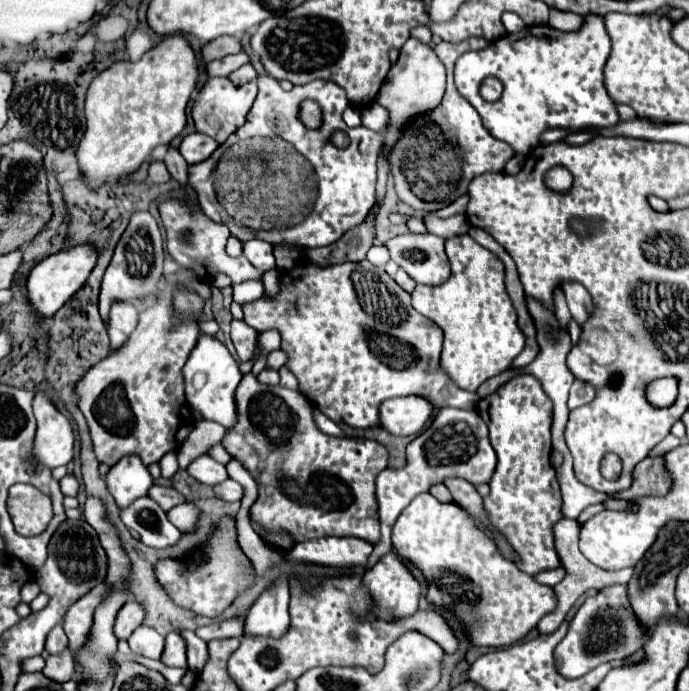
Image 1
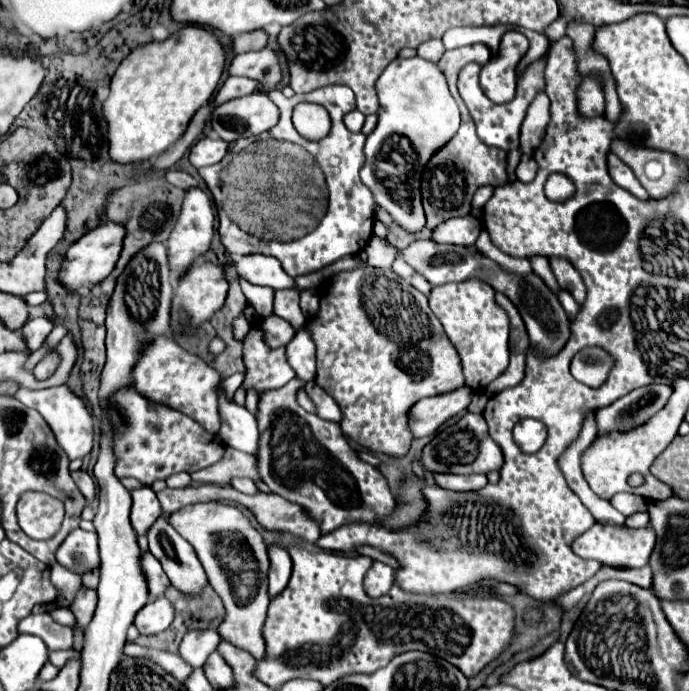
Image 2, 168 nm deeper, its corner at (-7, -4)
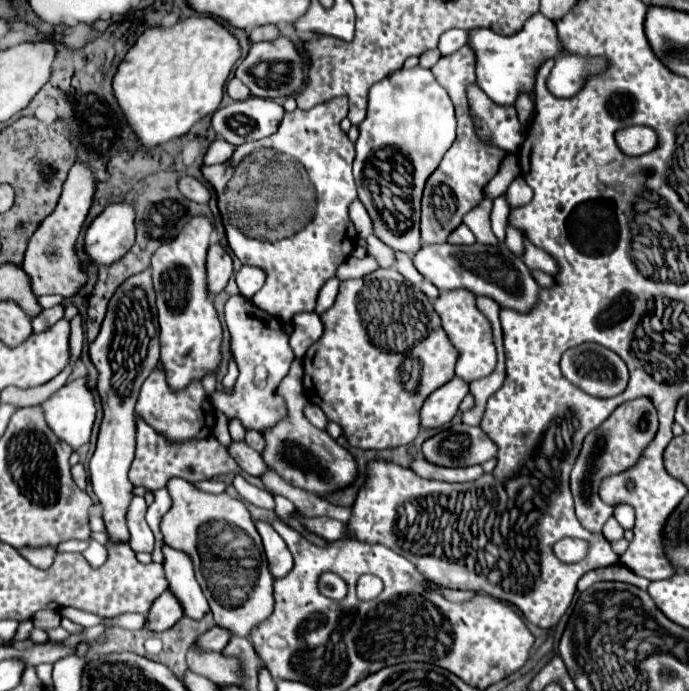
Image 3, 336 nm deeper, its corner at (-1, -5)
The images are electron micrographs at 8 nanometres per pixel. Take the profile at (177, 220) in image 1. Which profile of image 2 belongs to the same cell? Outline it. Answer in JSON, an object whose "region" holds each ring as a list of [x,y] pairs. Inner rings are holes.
{"region":[[[240,279],[240,287],[242,293],[246,295],[248,303],[252,307],[256,307],[256,313],[260,317],[268,317],[272,315],[272,305],[274,305],[274,289],[272,287],[256,287],[252,283],[248,283],[246,279]]]}

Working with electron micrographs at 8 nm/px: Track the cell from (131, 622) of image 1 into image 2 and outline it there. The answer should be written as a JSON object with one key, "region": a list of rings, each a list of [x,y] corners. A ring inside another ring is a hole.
{"region":[[[156,597],[148,601],[134,619],[134,627],[140,635],[154,635],[164,631],[174,619],[174,609],[166,597]]]}

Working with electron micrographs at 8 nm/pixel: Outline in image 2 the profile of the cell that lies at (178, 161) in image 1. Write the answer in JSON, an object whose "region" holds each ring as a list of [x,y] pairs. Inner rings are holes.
{"region":[[[192,187],[186,191],[184,203],[182,203],[182,211],[178,217],[178,223],[168,239],[168,263],[170,267],[176,271],[176,277],[182,275],[196,257],[200,257],[202,253],[206,253],[210,249],[210,241],[214,235],[214,213],[212,213],[212,205],[210,199],[206,197],[206,193],[200,187]]]}

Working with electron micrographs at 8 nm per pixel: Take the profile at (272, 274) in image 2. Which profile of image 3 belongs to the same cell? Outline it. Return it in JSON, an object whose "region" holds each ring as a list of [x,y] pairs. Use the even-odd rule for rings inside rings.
{"region":[[[242,266],[236,272],[236,284],[240,288],[240,294],[246,298],[252,298],[264,286],[264,280],[266,280],[264,272],[252,266]]]}

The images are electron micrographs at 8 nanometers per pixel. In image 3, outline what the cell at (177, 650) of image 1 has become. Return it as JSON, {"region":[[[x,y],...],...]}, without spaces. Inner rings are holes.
{"region":[[[214,626],[210,628],[208,632],[204,632],[198,640],[196,640],[196,646],[200,650],[210,650],[210,652],[222,652],[222,648],[228,644],[230,640],[230,632],[226,628],[220,628],[220,626]]]}

